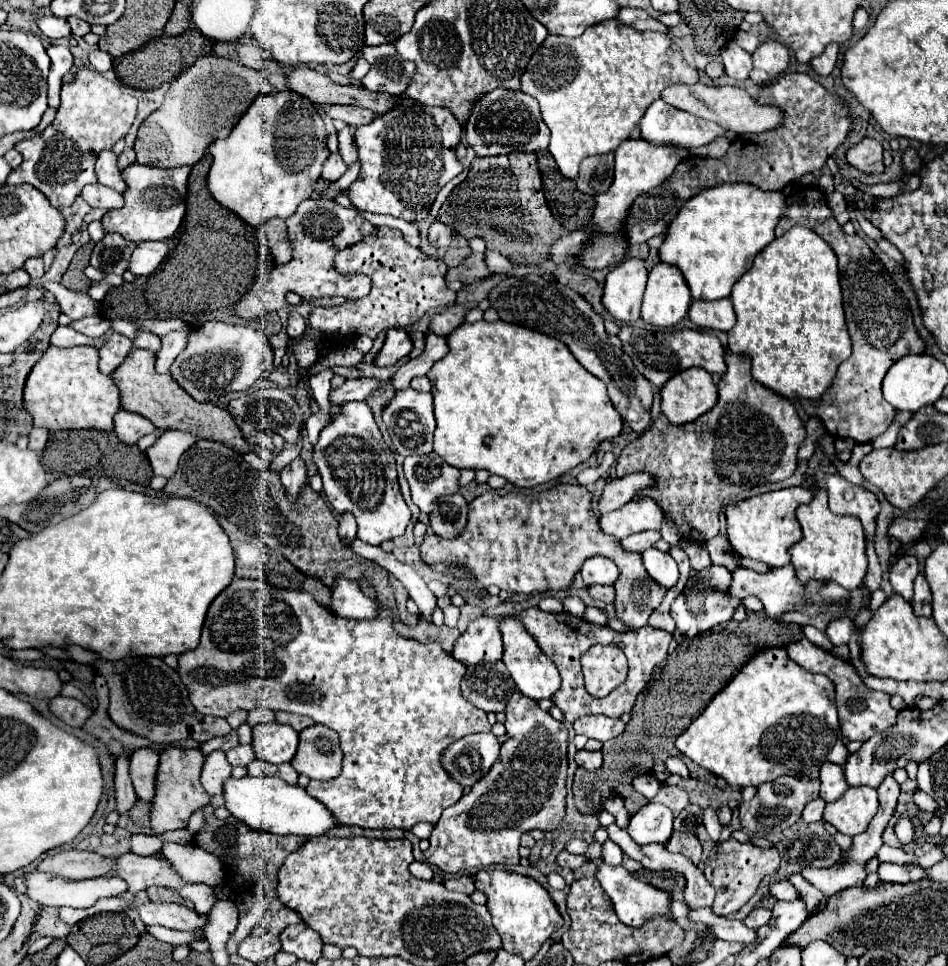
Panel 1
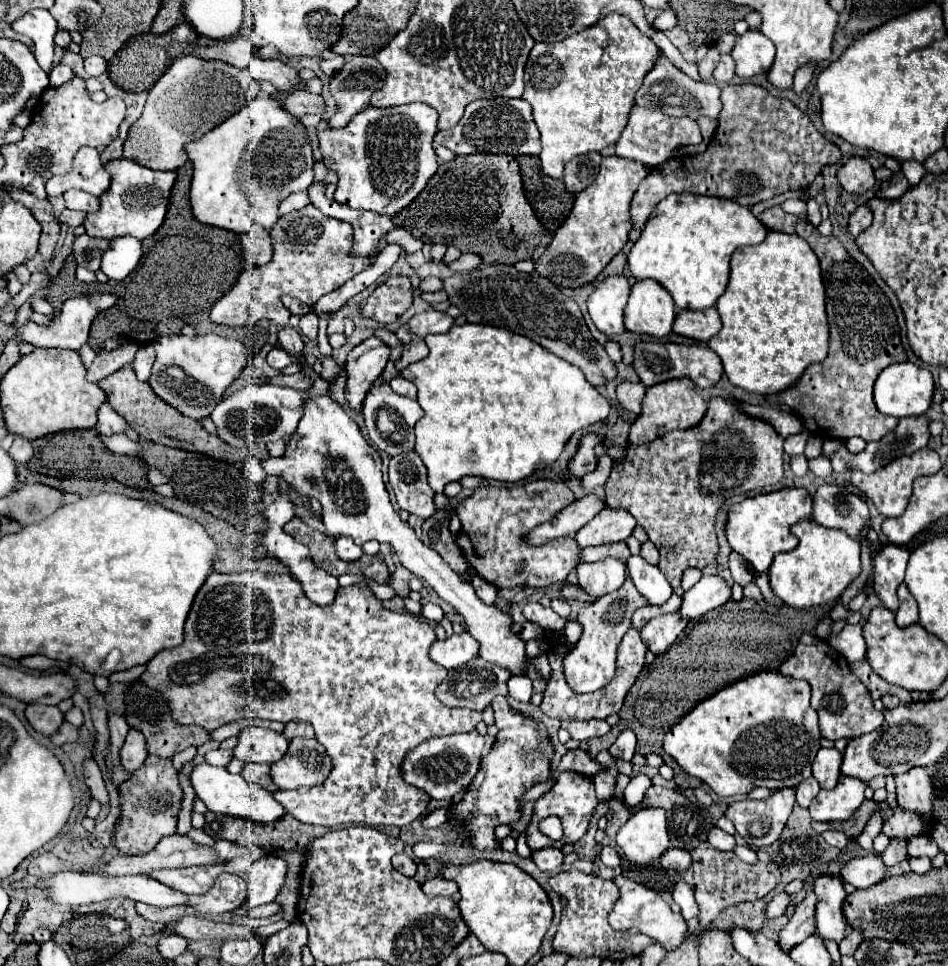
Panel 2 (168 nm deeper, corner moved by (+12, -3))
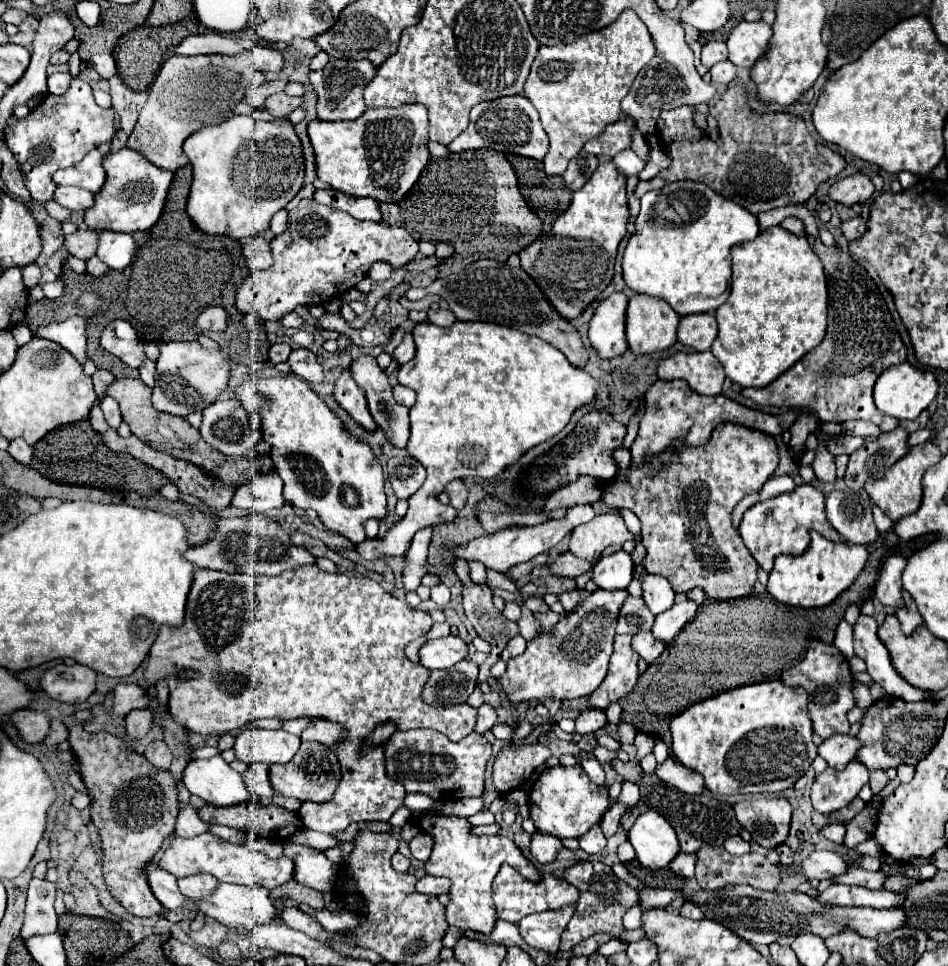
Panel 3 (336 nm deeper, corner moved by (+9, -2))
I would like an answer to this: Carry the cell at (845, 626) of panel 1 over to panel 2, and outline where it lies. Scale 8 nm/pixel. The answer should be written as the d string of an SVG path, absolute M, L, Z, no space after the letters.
M861 623L859 625L845 625L839 633L829 635L827 643L831 643L831 647L835 647L835 651L839 651L849 663L865 659L867 647L865 647L865 641L861 635Z

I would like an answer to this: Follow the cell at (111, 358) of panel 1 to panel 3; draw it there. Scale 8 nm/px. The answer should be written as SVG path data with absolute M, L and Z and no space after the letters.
M98 370L98 372L92 376L92 382L94 382L94 390L96 390L98 400L102 400L102 398L106 396L106 388L114 382L114 376L112 376L108 370Z

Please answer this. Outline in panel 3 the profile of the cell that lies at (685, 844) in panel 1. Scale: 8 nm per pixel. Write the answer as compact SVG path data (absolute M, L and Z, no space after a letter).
M680 852L678 858L674 858L674 862L670 862L670 868L684 876L684 878L694 878L694 866L696 866L696 860L698 856L696 854L686 854L686 852Z

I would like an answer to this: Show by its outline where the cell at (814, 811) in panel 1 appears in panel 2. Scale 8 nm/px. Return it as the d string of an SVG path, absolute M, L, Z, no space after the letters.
M809 777L803 783L799 783L799 787L795 791L797 791L797 805L807 809L811 805L811 799L821 791L821 787L813 777Z

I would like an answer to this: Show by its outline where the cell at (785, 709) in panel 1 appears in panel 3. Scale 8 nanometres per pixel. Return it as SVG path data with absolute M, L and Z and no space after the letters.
M780 680L738 686L704 702L696 702L670 722L672 752L686 768L702 774L704 786L714 794L774 794L792 788L806 774L816 758L812 744L812 724L808 718L808 694L802 688L790 688Z

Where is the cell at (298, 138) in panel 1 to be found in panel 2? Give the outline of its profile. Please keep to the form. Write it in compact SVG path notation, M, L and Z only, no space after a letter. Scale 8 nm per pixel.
M255 97L199 141L187 143L185 149L193 161L193 215L201 223L235 233L247 233L249 223L271 229L279 219L279 203L313 183L313 151L307 129L273 97Z

